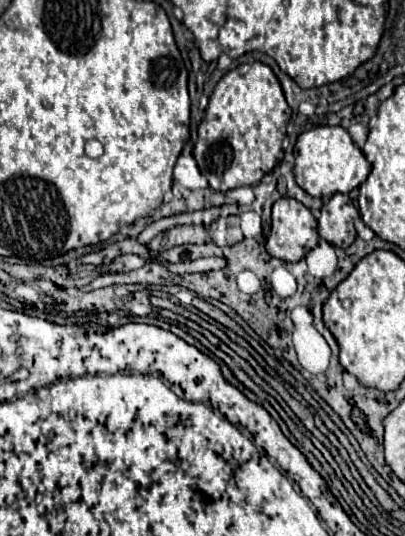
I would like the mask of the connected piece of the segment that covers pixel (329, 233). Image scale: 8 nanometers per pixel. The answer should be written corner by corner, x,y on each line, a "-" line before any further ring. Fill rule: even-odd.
337,193
321,209
319,235
331,245
347,249
357,237
357,231
353,225
355,217
359,217
359,211
351,203
349,195

